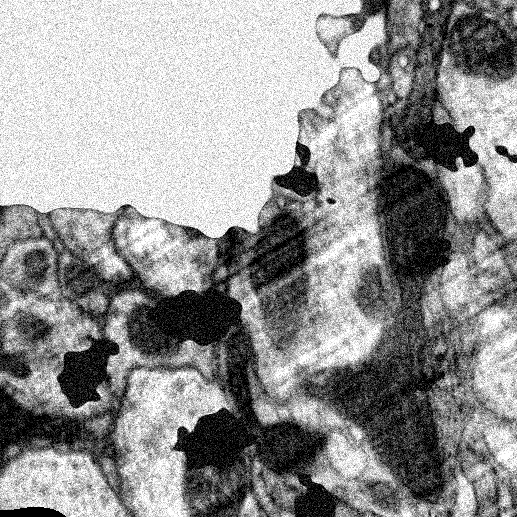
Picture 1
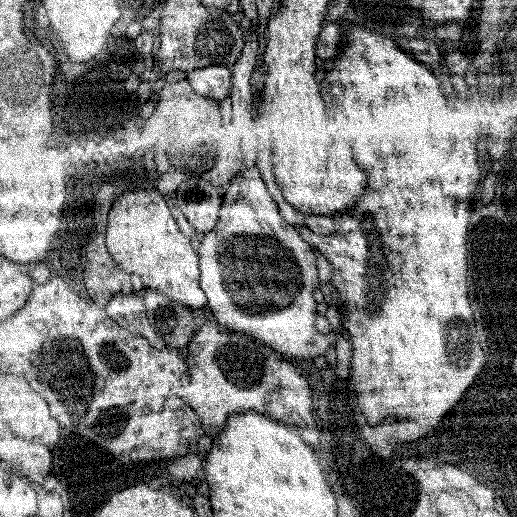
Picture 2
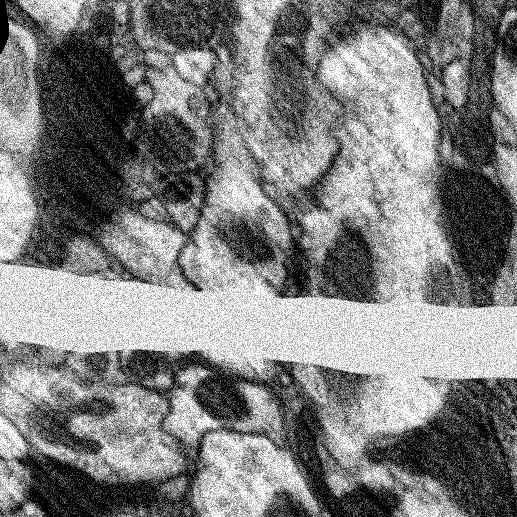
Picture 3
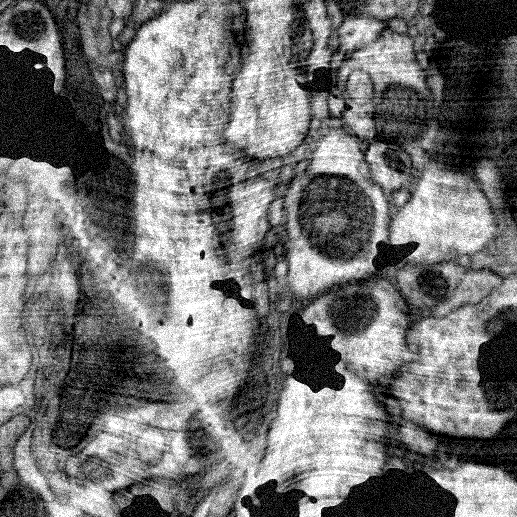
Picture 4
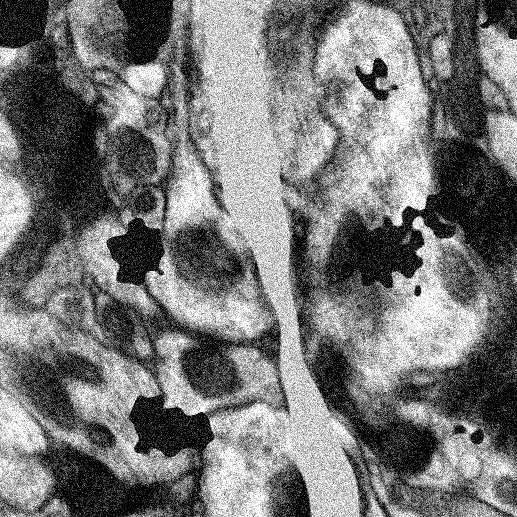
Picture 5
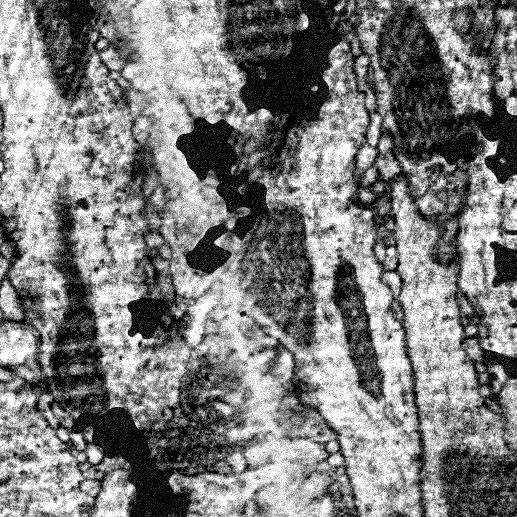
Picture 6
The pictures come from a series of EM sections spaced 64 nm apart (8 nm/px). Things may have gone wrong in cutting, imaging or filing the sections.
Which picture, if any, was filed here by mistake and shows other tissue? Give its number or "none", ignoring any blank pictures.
6

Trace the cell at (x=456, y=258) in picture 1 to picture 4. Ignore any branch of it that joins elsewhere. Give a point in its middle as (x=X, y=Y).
(x=41, y=242)

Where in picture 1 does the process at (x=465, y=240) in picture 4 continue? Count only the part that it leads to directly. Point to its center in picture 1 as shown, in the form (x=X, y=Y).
(x=83, y=215)

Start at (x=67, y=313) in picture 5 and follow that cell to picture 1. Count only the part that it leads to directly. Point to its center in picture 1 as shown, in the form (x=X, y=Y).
(x=30, y=265)

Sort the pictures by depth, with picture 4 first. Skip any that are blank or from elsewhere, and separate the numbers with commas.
4, 2, 5, 3, 1

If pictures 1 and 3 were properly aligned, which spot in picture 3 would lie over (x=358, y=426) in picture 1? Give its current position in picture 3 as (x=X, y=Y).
(x=433, y=479)

